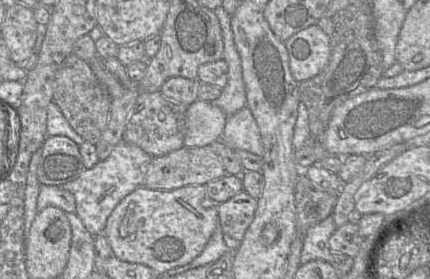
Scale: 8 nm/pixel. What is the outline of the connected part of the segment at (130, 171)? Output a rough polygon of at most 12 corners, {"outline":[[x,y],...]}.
{"outline":[[121,140],[62,185],[41,185],[38,212],[76,213],[93,236],[143,185],[152,156]]}

